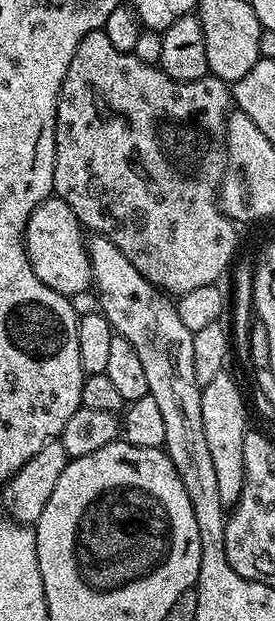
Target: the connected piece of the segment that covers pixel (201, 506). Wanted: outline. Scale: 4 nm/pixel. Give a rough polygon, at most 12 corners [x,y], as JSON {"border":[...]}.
{"border":[[105,235],[99,310],[146,369],[200,539],[226,509],[194,377],[194,332]]}

